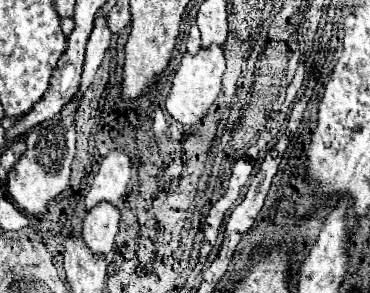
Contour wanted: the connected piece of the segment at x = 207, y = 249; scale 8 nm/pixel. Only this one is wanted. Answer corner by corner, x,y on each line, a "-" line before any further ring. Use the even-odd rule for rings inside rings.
204,218
204,242
202,242
202,250
200,250
200,264
206,260
206,256
210,256
214,244
216,244
216,238
218,238
218,232
220,232
220,224
218,226
210,226
208,220

